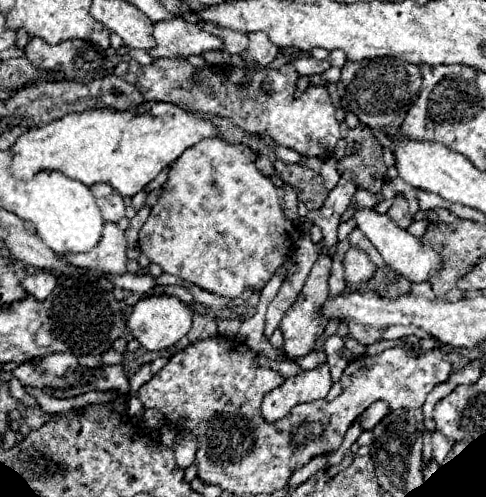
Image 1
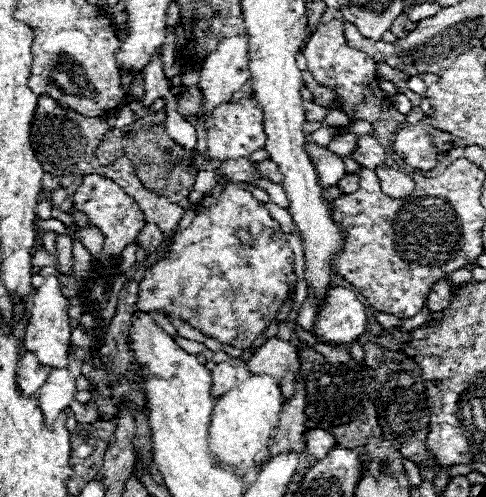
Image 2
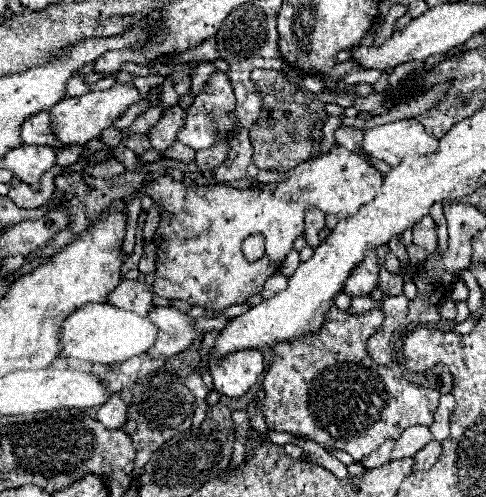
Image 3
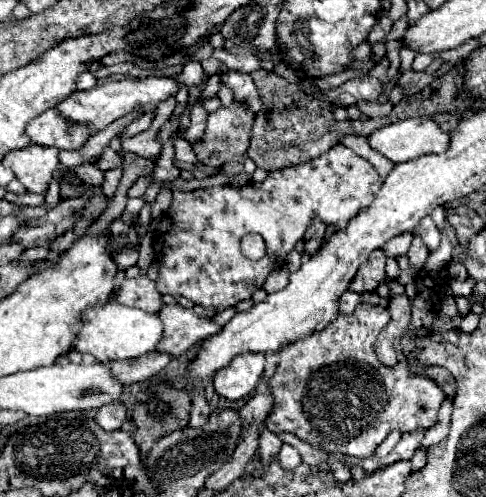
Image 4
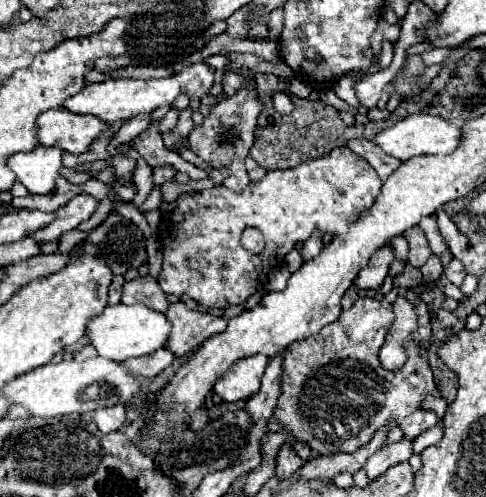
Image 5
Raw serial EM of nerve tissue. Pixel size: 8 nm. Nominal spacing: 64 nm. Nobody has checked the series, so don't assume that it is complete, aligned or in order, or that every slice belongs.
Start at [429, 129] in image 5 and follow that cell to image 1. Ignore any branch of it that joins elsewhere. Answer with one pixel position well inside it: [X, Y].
[404, 253]

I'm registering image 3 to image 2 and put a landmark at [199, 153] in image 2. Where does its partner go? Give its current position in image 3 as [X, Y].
[304, 163]

